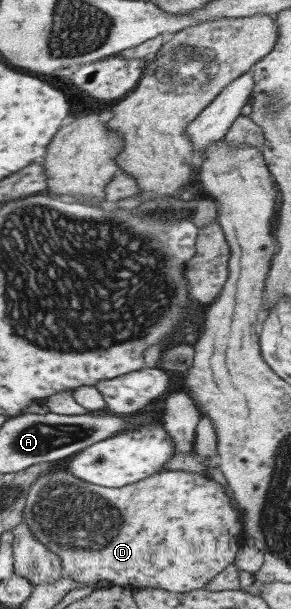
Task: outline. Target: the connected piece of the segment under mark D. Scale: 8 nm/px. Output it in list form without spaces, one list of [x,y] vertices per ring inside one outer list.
[[[68,465],[66,469],[48,469],[46,473],[42,473],[41,477],[32,485],[27,504],[23,515],[23,521],[30,526],[30,530],[34,532],[34,536],[41,542],[44,542],[52,552],[58,554],[62,558],[62,566],[64,566],[64,577],[72,578],[83,585],[88,585],[89,590],[92,587],[109,588],[110,586],[129,586],[134,589],[139,588],[158,588],[173,592],[194,592],[199,589],[207,589],[208,584],[218,576],[218,574],[226,571],[230,564],[234,564],[238,552],[244,545],[245,525],[244,515],[240,508],[234,509],[230,495],[226,493],[226,487],[218,481],[210,478],[206,473],[193,473],[184,470],[162,470],[150,479],[140,480],[124,488],[107,488],[102,485],[96,485],[88,481],[84,481],[80,477],[74,477],[74,473],[70,473]]]

